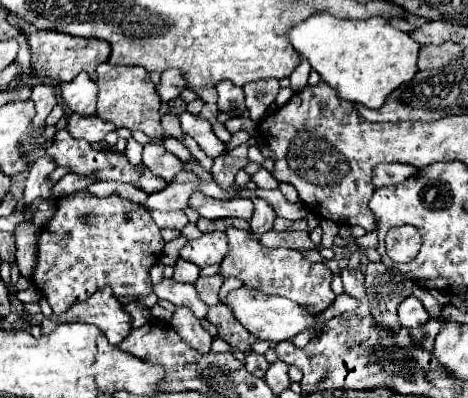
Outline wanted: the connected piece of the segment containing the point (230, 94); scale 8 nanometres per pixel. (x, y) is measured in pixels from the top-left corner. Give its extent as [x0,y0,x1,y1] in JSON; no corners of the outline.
[216,81,244,111]

